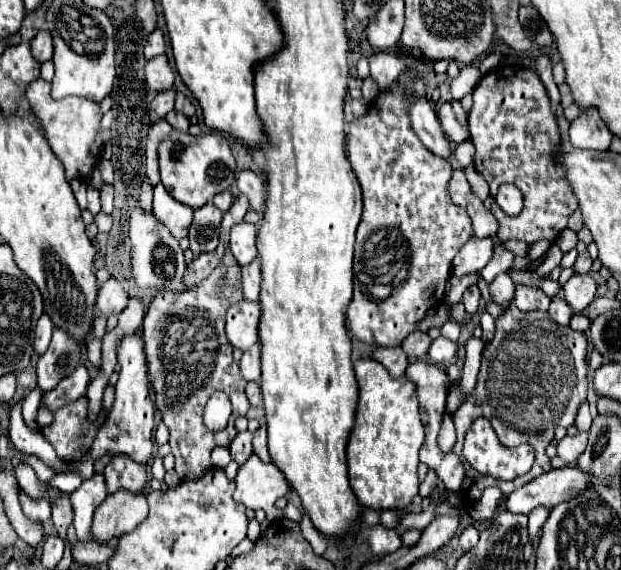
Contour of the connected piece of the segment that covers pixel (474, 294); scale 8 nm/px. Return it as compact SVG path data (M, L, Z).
M473 284L473 286L467 288L467 292L463 294L465 310L467 310L469 314L475 314L475 312L477 312L477 306L479 306L479 300L481 300L481 292L479 292L477 284Z

